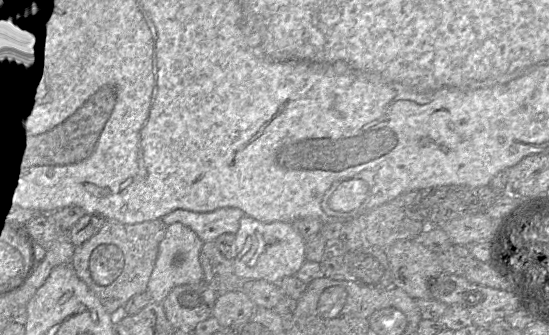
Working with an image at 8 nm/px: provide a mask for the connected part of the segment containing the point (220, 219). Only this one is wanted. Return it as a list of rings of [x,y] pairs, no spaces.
[[[224,207],[210,212],[195,212],[176,209],[161,219],[165,225],[180,222],[203,241],[215,241],[223,233],[235,234],[239,229],[240,219],[245,213],[239,208]]]

